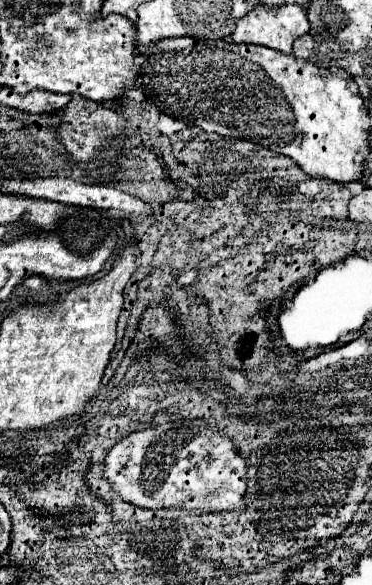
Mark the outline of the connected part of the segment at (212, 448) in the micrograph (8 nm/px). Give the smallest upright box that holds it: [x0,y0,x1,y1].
[103,428,247,514]

